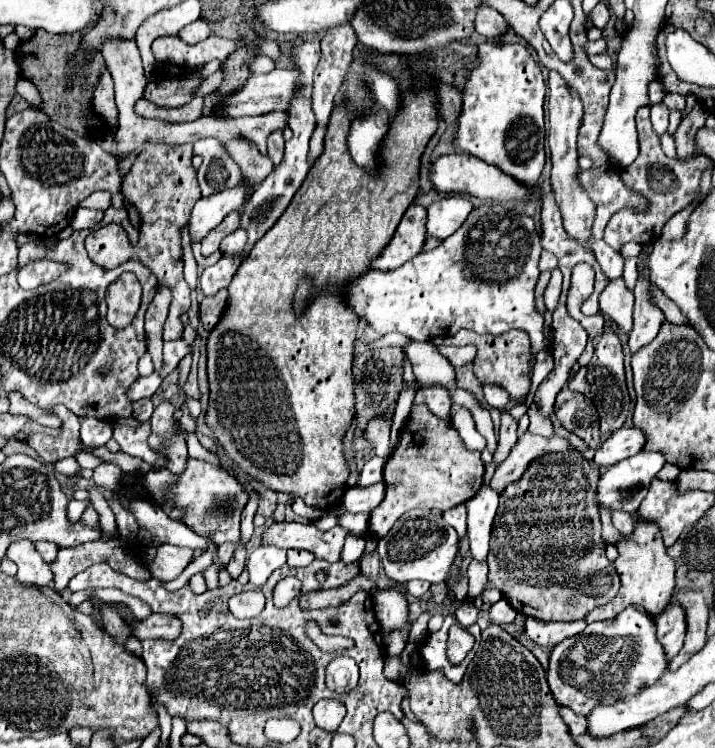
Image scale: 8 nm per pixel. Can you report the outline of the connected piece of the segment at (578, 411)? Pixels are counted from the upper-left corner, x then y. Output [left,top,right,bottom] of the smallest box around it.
[555,388,599,448]

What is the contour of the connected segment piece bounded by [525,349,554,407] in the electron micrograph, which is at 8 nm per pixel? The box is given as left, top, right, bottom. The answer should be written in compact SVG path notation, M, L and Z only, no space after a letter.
M548 349L542 350L536 356L535 366L533 367L533 378L531 379L531 390L533 394L527 396L525 405L529 405L533 402L535 392L539 384L548 376L549 372L554 368L554 359Z

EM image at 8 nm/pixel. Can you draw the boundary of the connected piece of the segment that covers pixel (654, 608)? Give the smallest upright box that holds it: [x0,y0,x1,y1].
[585,516,675,622]

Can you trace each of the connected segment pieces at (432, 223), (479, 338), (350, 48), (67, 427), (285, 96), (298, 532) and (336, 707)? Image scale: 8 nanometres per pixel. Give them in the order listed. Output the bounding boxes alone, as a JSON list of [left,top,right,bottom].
[[427,196,473,238],[445,330,531,400],[307,24,357,166],[29,404,81,464],[203,68,301,118],[261,522,349,562],[312,699,346,732]]

